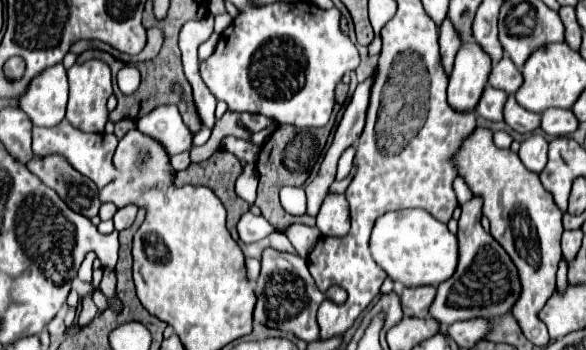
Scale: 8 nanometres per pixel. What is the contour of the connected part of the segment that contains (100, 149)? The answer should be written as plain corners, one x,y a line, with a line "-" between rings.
66,119
60,121
58,127
50,127
50,129
34,127
32,129
32,151
36,155
44,157
46,153
62,153
70,161
70,165
74,165
74,169
78,169
78,173
82,173
84,177
92,179
98,185
98,189
102,189
102,185
106,185
114,179
116,169
112,165
110,153
114,153
116,145
118,145
118,137
114,133
112,133
112,139
106,137
104,133
84,133
84,131
72,127

